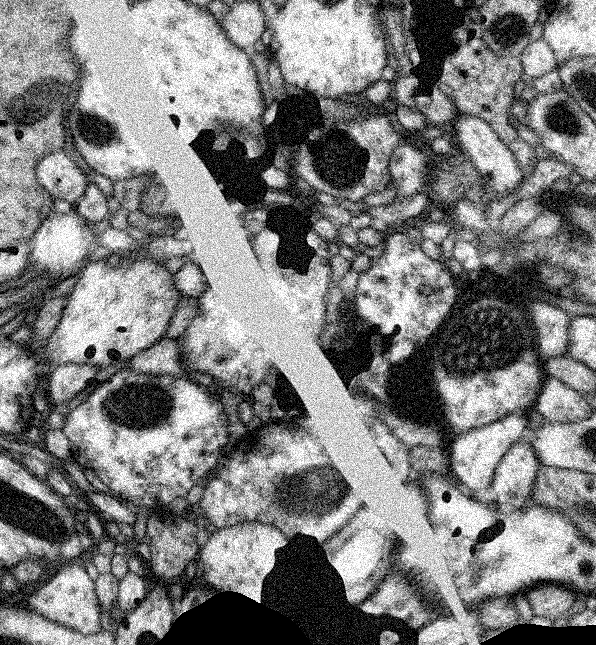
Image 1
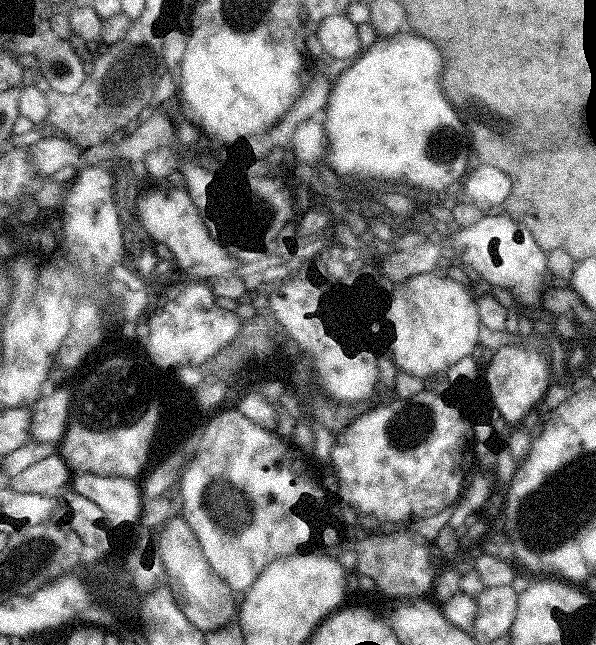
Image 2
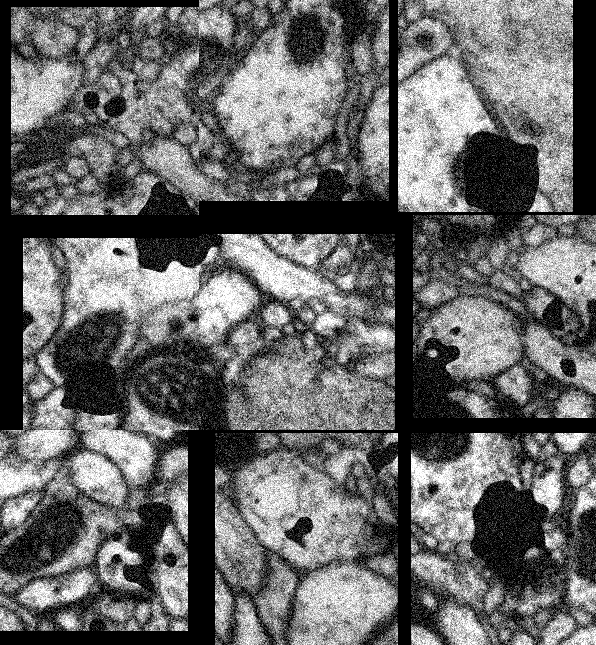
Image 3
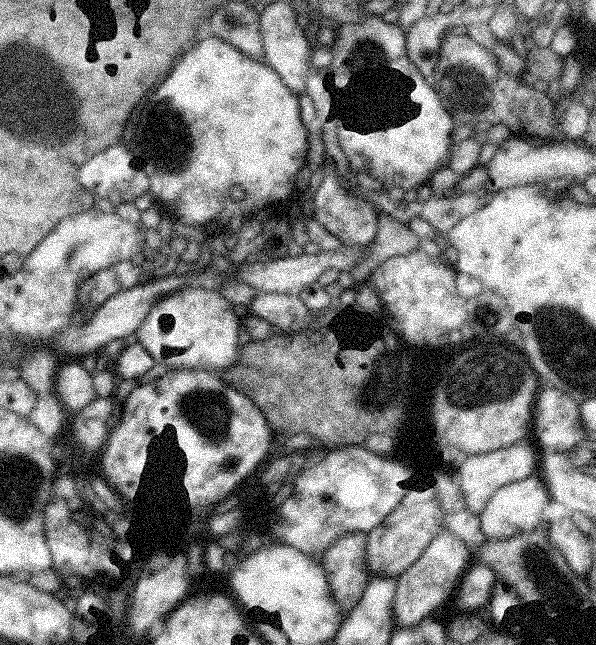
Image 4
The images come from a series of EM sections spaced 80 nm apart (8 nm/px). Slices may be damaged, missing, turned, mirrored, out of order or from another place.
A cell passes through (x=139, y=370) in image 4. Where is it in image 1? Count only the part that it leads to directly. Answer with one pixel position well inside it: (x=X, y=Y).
(x=66, y=382)

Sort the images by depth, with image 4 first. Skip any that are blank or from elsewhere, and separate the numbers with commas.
4, 3, 2, 1

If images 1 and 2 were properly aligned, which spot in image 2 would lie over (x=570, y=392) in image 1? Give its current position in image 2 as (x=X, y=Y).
(x=36, y=467)

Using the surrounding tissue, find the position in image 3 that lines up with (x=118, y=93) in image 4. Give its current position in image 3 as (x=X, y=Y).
(x=527, y=129)

